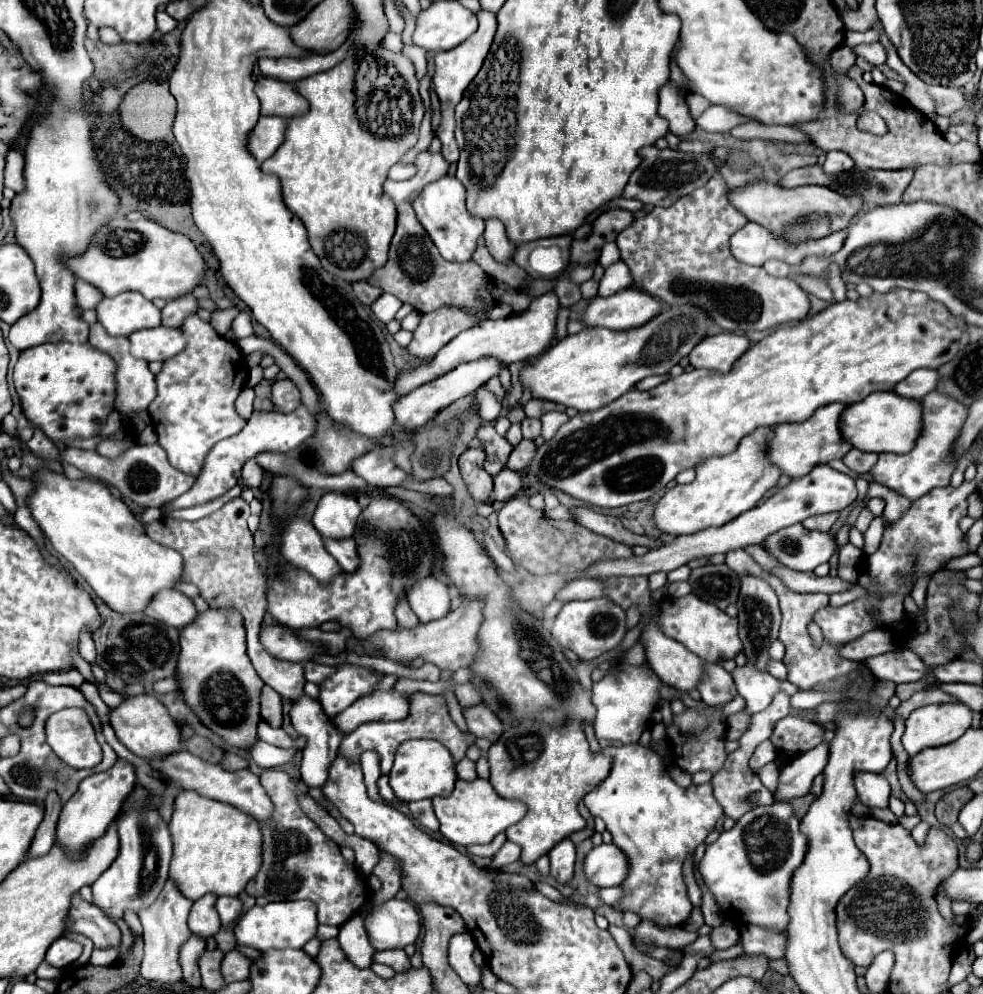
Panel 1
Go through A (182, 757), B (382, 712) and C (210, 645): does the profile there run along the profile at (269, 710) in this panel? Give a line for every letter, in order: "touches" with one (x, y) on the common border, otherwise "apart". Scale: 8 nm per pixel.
A: apart
B: apart
C: touches (259, 702)

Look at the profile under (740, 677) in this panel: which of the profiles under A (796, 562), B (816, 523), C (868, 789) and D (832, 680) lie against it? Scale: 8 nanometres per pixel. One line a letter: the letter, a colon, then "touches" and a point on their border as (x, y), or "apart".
A: apart
B: apart
C: apart
D: touches (793, 684)

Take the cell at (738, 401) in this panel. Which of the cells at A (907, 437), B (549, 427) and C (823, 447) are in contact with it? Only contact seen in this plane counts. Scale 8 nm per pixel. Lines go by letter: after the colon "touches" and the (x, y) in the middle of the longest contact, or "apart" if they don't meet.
A: touches (868, 395)
B: touches (557, 430)
C: touches (812, 414)

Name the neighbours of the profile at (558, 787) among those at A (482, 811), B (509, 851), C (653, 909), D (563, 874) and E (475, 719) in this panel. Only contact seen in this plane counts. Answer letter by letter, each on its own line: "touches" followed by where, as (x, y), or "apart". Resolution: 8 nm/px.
A: touches (509, 798)
B: touches (517, 844)
C: touches (606, 777)
D: touches (556, 843)
E: touches (499, 736)

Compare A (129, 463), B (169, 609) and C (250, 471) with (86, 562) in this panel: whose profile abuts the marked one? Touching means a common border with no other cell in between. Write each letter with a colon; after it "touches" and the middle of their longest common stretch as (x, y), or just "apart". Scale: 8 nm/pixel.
A: touches (108, 485)
B: touches (156, 594)
C: apart

